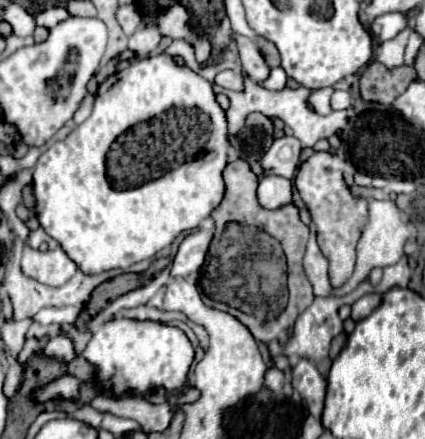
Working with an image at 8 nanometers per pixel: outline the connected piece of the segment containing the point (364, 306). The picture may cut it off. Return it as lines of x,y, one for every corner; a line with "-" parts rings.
372,294
362,296
362,298
356,300
354,306
352,306
352,318
354,318
354,320
360,320
360,318
368,316
370,312
372,312

